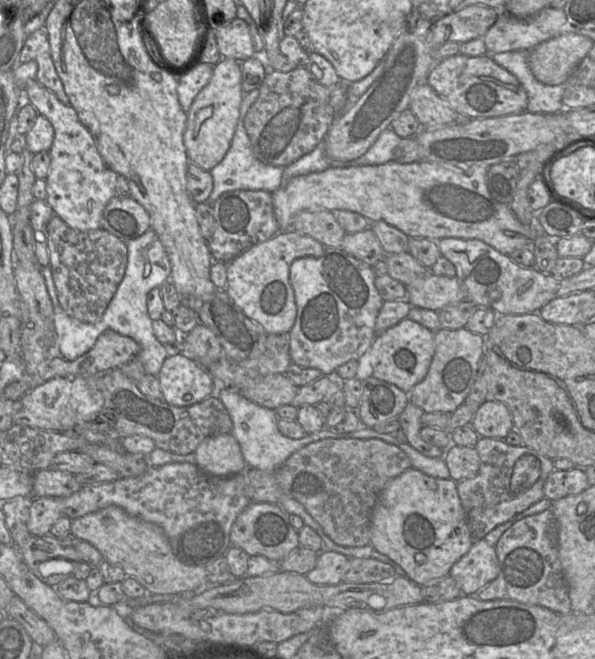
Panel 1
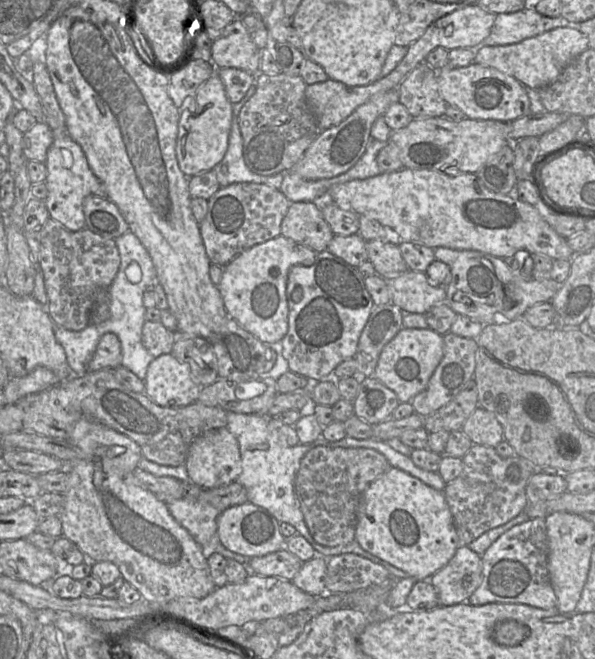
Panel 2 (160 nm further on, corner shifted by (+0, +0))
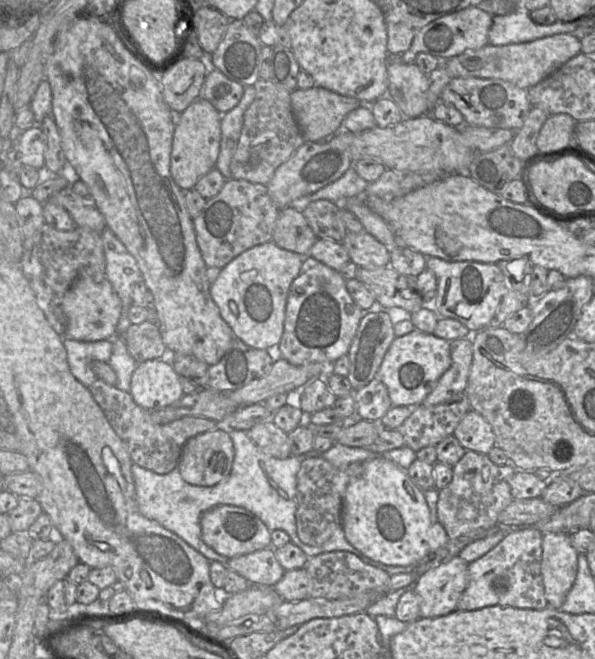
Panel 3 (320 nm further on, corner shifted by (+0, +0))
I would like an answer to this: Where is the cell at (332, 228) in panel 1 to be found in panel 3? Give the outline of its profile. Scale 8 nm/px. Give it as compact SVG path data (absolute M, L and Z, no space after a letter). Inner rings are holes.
M292 207L280 209L272 236L278 247L306 256L317 239L302 212Z

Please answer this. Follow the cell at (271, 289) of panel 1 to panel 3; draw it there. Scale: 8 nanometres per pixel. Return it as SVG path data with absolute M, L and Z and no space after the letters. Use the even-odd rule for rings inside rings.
M271 240L243 251L221 268L218 277L210 285L210 295L235 338L248 346L265 350L280 342L288 292L304 258L303 255L278 247ZM230 301L237 306L236 314L230 308Z

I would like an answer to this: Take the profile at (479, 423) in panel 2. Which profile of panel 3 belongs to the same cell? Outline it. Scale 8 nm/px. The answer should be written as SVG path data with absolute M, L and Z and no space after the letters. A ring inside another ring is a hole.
M472 409L460 421L453 436L465 450L485 455L495 446L495 435L491 425L481 414Z

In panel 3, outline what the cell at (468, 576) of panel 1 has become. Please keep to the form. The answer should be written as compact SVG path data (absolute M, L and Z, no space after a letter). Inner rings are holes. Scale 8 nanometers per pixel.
M460 556L430 567L411 589L420 598L420 618L434 618L456 610L469 582L468 564Z

